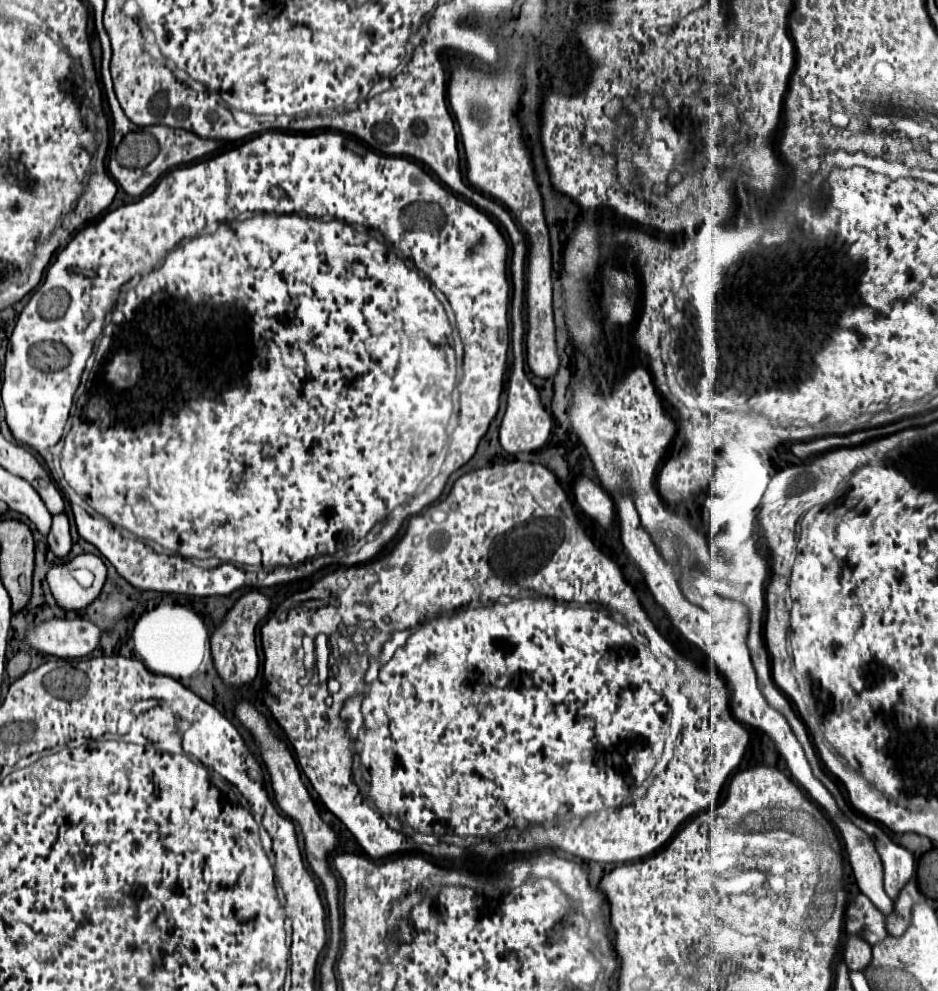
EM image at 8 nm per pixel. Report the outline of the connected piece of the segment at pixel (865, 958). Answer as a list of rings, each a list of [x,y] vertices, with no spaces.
[[[848,937],[844,949],[844,963],[850,971],[864,971],[872,963],[872,949],[864,939]]]

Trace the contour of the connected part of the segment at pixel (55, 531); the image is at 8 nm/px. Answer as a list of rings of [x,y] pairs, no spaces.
[[[64,513],[62,515],[56,515],[54,521],[52,521],[52,529],[50,529],[50,535],[48,535],[48,547],[50,547],[50,551],[58,559],[64,559],[70,553],[72,539],[70,539],[68,517]]]

